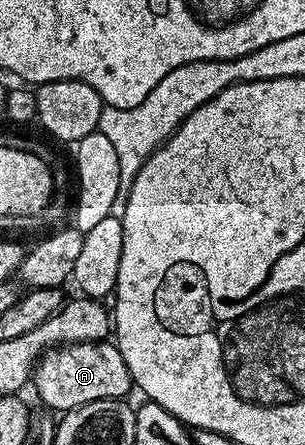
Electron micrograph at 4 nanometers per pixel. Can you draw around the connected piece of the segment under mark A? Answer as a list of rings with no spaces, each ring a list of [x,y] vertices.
[[[110,340],[83,341],[79,345],[60,345],[46,350],[33,374],[33,386],[51,409],[66,411],[94,401],[114,401],[132,392],[133,382],[118,345]]]

